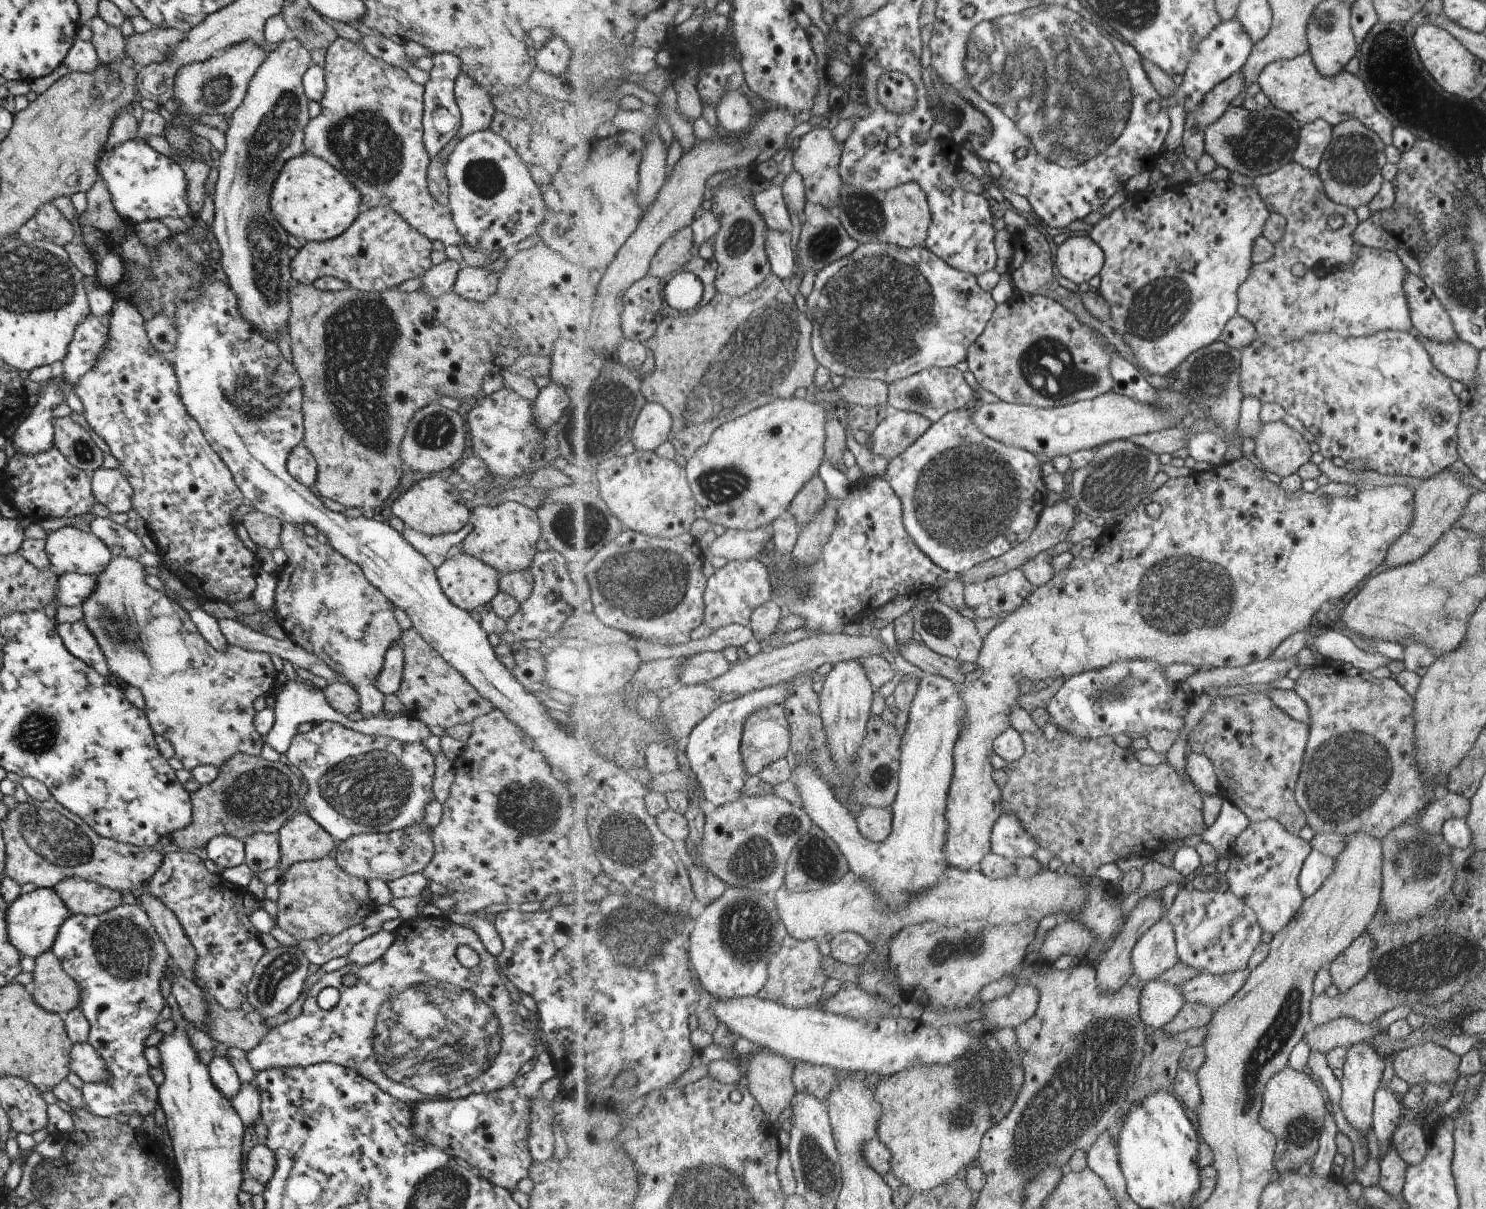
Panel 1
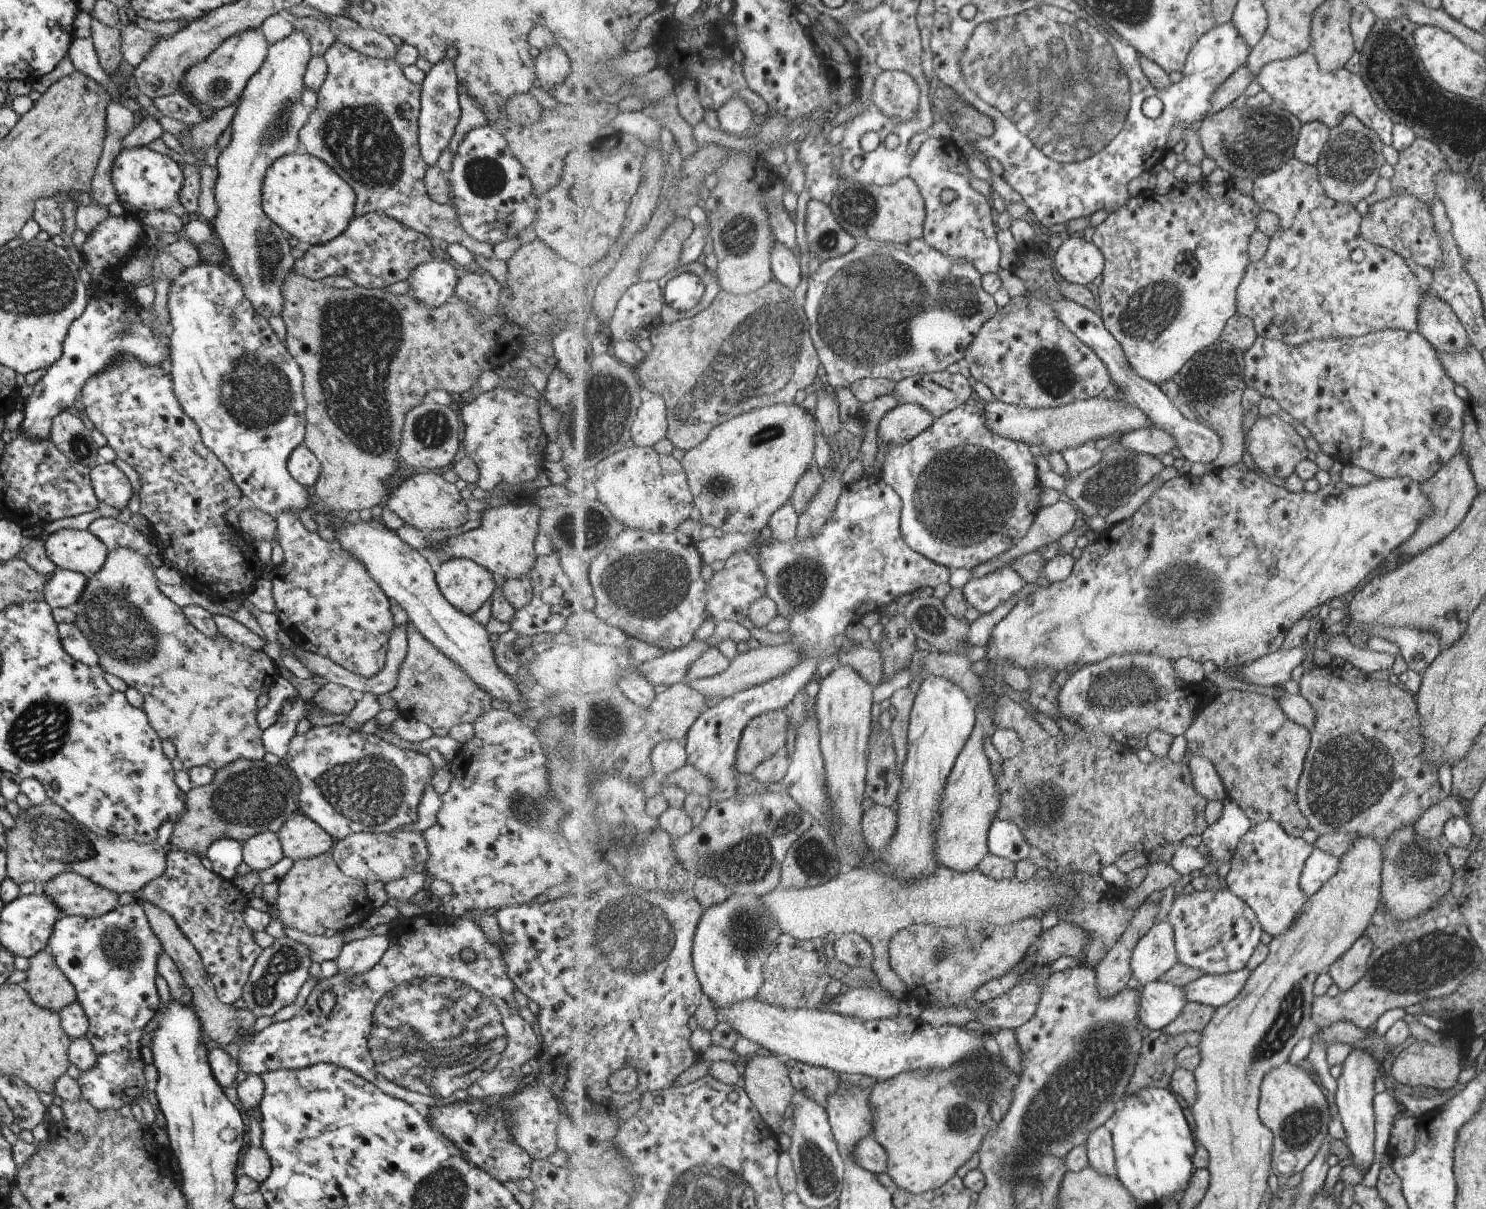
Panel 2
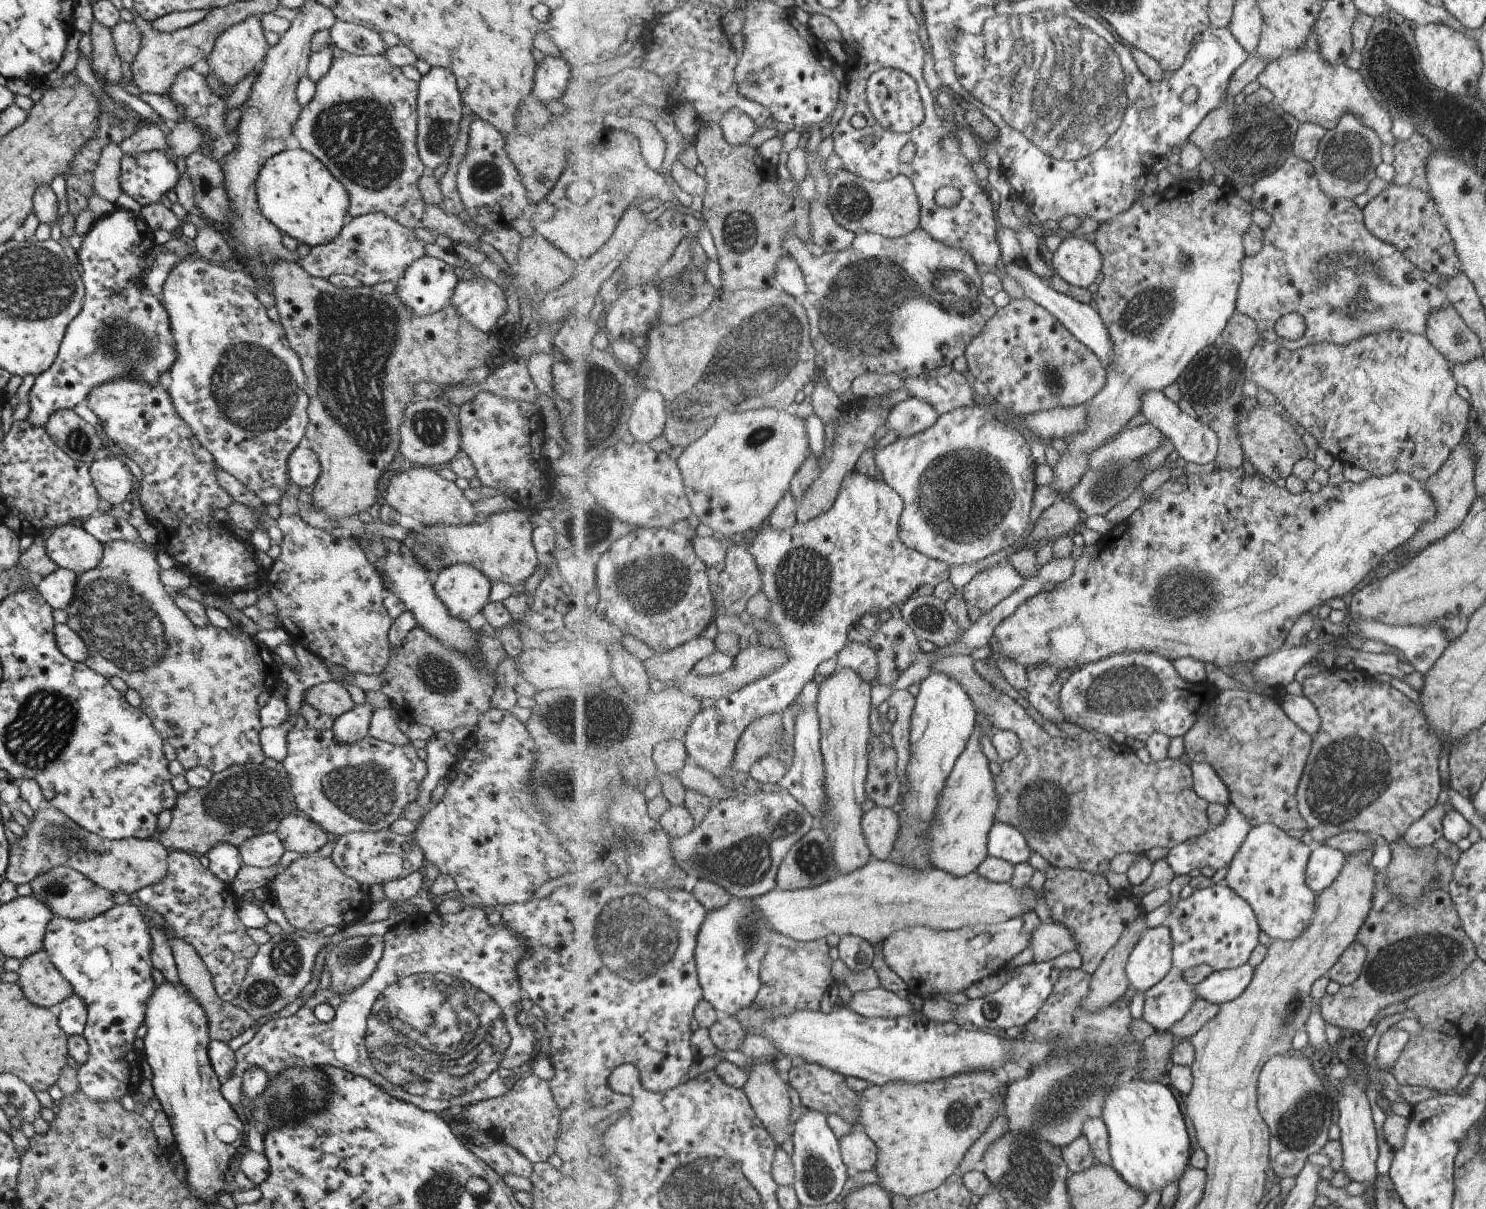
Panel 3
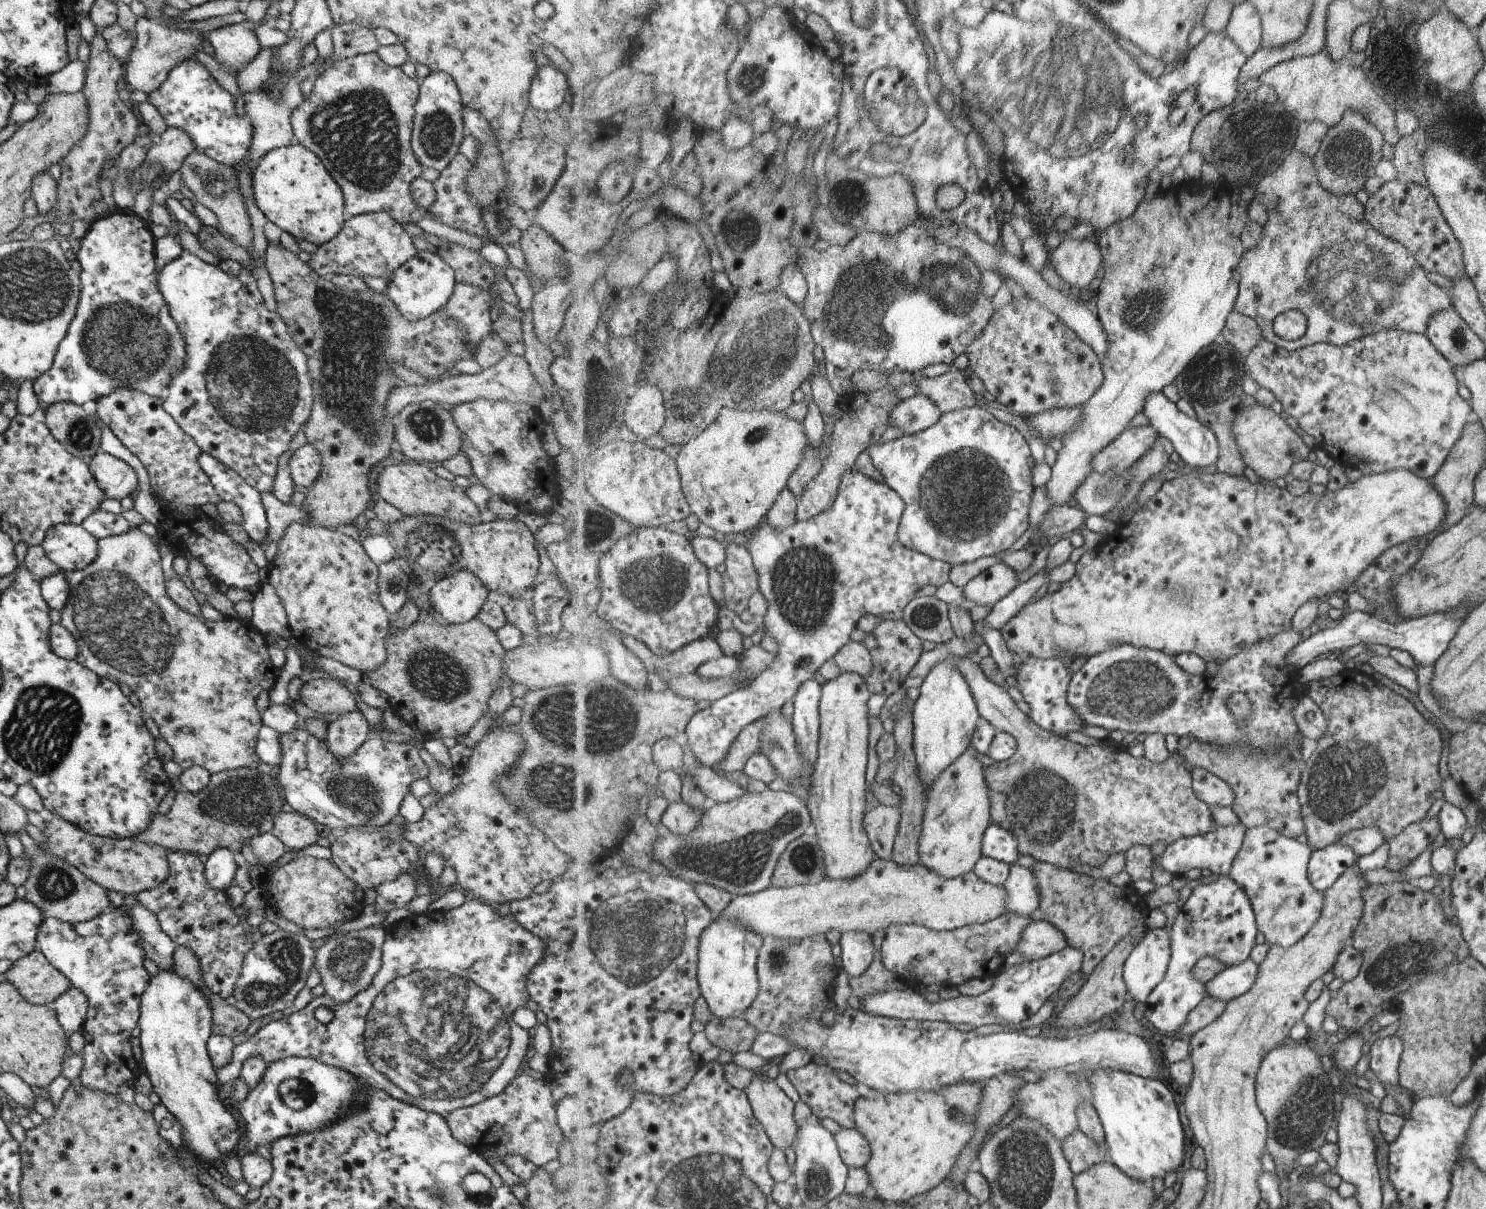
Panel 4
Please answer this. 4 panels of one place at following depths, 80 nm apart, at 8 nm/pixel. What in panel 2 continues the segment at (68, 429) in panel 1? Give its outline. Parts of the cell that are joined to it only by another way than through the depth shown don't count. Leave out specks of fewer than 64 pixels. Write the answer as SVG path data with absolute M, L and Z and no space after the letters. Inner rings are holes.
M61 411L49 422L49 440L71 462L92 469L104 462L97 455L97 445L91 439L90 430L77 415Z

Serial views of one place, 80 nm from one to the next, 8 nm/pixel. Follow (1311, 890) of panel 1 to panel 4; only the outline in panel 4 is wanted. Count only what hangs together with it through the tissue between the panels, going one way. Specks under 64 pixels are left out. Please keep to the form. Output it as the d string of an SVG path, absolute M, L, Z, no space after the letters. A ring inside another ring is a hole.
M1339 842L1315 849L1308 864L1309 879L1317 890L1324 892L1356 864L1358 857L1350 846Z

